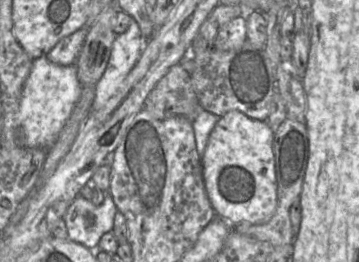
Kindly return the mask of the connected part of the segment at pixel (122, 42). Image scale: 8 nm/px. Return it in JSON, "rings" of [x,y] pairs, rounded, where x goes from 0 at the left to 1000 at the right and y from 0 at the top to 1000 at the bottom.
{"rings":[[[365,73],[359,103],[345,126],[320,141],[292,275],[265,328],[256,427],[284,416],[326,351],[376,252],[409,156],[396,137],[376,73]]]}

